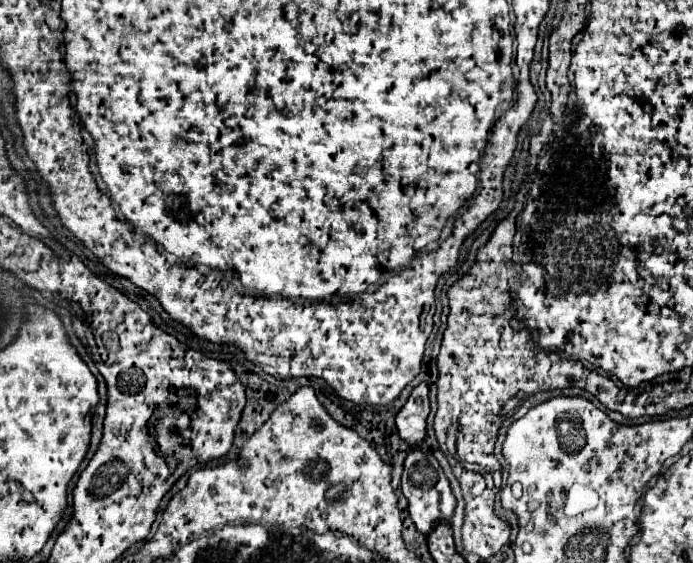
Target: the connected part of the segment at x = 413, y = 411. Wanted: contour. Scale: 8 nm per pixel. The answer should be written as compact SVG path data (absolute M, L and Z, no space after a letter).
M420 383L418 387L412 389L406 405L396 415L398 433L410 447L418 447L424 441L428 413L430 413L428 385Z

